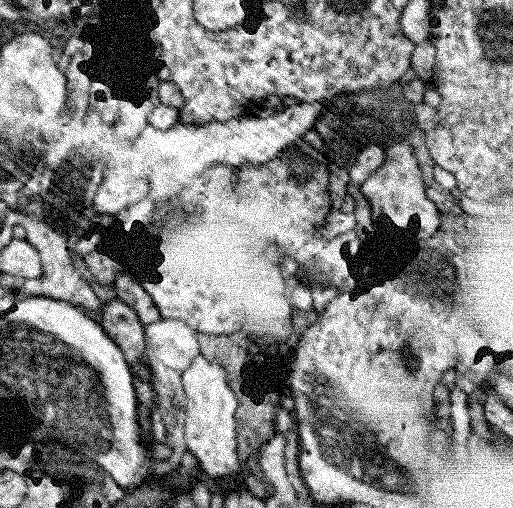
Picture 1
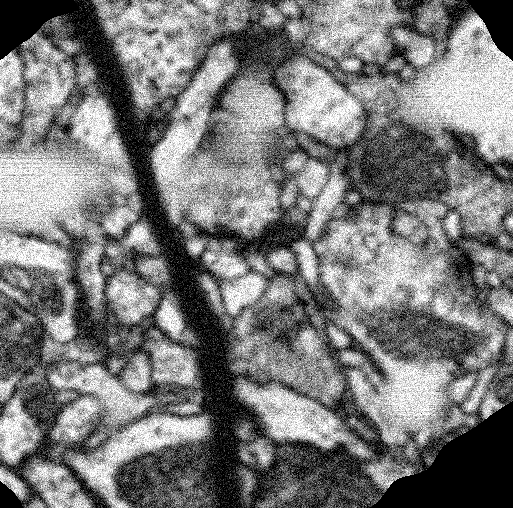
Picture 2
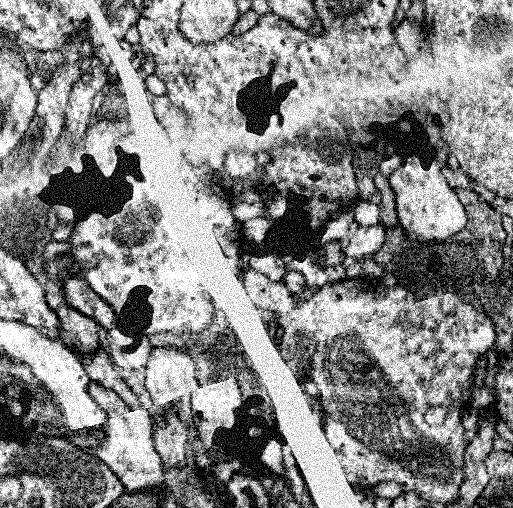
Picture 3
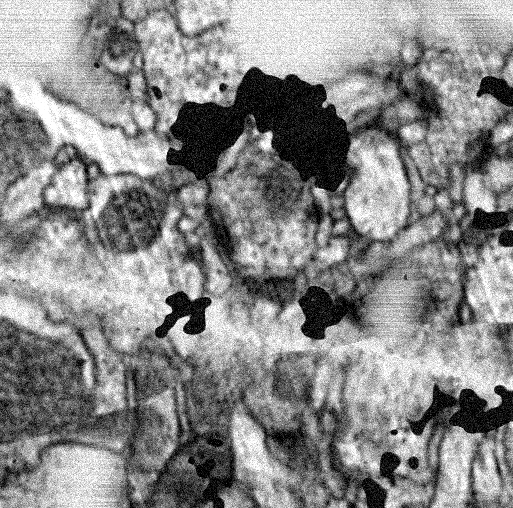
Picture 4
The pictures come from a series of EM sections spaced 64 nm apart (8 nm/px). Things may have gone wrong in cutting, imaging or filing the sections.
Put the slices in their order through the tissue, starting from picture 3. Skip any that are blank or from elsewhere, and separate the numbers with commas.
3, 1, 2, 4

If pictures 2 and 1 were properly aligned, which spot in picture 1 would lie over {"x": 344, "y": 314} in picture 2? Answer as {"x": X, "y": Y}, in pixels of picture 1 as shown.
{"x": 313, "y": 382}

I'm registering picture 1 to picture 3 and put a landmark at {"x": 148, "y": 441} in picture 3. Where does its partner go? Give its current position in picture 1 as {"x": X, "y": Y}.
{"x": 144, "y": 446}

